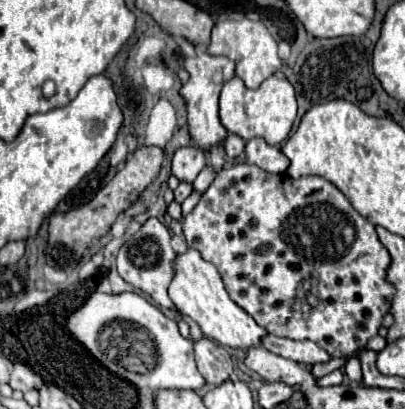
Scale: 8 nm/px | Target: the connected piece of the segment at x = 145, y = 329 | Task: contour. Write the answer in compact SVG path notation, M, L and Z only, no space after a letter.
M92 293L90 299L70 315L68 331L112 373L130 381L138 389L190 389L200 391L206 381L196 369L196 361L192 355L192 343L180 335L176 321L166 319L166 315L150 305L144 297L136 293L122 293L122 295L106 295L106 293Z

